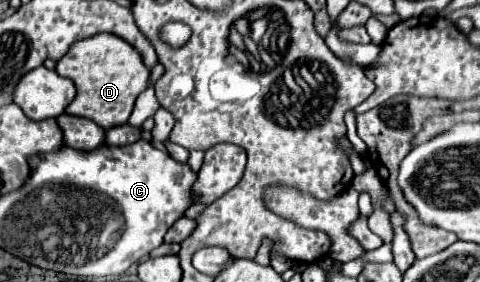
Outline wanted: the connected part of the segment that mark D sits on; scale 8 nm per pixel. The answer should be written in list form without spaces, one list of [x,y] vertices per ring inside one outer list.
[[[106,33],[74,43],[74,47],[70,47],[70,51],[56,63],[56,73],[72,79],[78,91],[66,113],[92,119],[104,129],[128,123],[136,97],[150,81],[150,69],[144,65],[142,55],[130,43],[124,43],[122,37]]]

